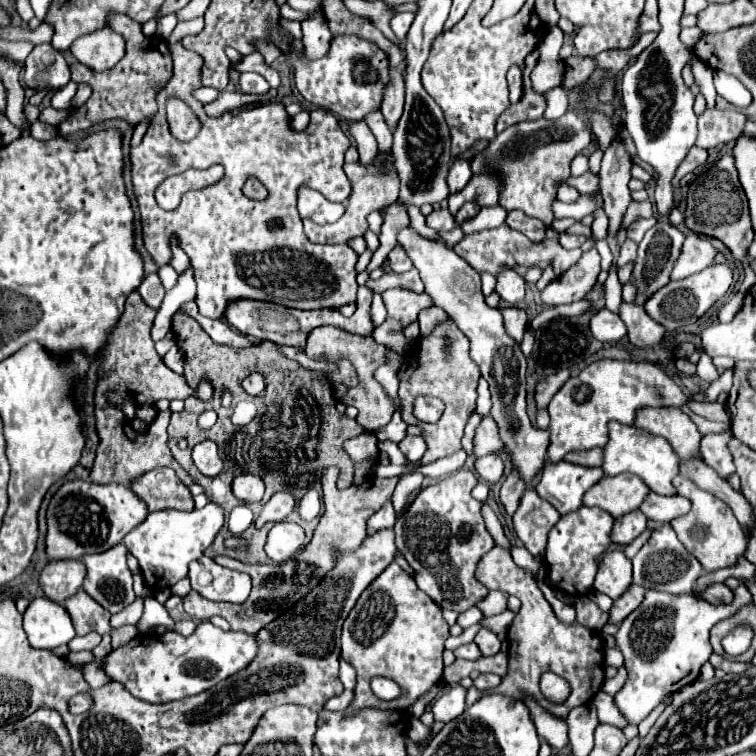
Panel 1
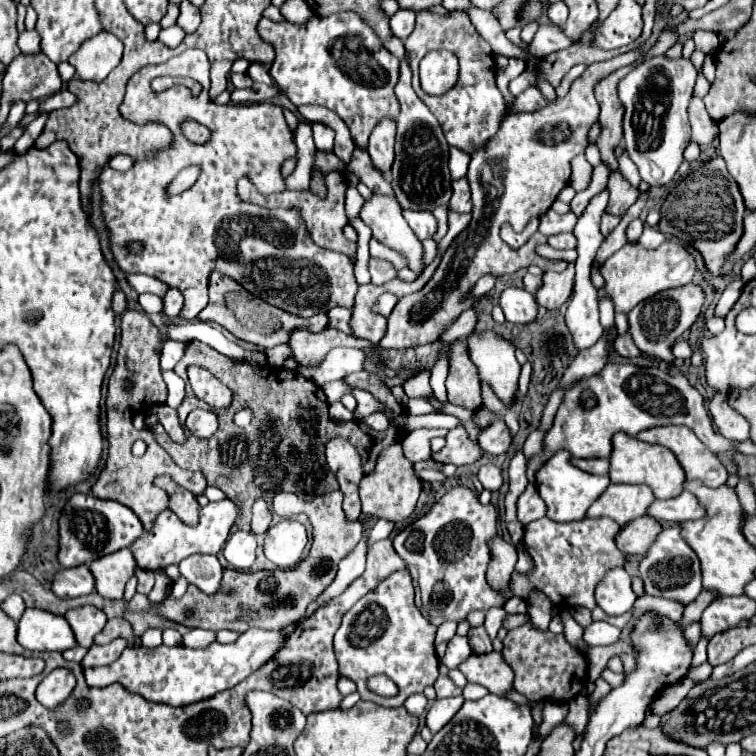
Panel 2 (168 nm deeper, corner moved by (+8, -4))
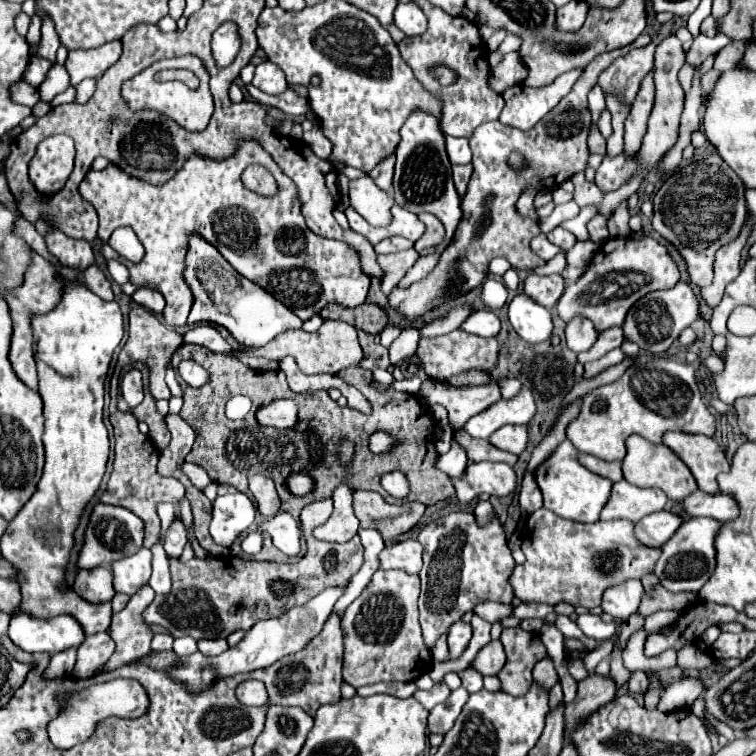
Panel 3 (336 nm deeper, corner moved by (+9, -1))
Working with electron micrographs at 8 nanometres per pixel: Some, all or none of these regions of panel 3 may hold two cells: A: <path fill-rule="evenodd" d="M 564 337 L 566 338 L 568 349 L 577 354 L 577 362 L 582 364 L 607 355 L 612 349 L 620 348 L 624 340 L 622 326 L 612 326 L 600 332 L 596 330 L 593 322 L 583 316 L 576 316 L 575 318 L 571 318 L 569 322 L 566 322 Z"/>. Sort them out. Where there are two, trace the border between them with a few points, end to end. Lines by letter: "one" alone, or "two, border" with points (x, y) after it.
A: two, border (599, 331), (594, 343), (586, 350), (577, 354)

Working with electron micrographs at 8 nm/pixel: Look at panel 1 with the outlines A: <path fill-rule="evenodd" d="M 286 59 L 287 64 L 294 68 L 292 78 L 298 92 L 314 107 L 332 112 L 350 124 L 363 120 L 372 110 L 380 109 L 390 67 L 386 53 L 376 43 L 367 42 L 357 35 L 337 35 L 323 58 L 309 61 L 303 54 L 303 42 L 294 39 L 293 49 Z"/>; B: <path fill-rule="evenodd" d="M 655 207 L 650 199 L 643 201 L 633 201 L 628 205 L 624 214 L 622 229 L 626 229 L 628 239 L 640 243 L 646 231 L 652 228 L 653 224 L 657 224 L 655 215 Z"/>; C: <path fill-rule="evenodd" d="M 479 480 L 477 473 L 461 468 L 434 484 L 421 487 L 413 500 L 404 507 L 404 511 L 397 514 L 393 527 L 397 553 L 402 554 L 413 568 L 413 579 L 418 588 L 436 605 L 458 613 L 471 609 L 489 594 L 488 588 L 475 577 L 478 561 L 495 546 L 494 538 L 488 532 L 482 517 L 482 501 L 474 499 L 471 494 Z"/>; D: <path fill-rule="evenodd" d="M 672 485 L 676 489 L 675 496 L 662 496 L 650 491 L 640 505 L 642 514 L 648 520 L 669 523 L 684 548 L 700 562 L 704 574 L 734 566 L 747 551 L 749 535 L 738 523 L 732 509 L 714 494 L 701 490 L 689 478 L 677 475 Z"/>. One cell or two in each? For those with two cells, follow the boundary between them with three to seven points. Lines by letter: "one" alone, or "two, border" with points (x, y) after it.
A: one
B: two, border (653, 215), (645, 218), (638, 217), (626, 229)
C: one
D: two, border (676, 495), (685, 497), (690, 503), (690, 508), (682, 515), (676, 516), (669, 523)

